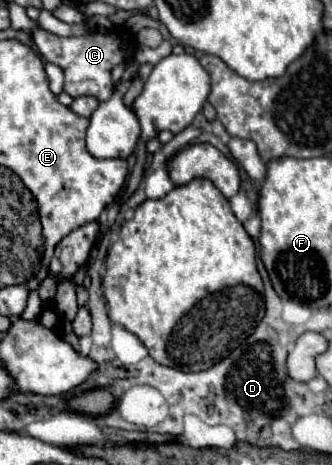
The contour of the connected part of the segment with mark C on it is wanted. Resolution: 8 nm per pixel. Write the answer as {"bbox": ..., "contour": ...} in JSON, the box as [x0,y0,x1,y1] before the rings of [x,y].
{"bbox":[32,30,134,102],"contour":[[[34,30],[32,40],[40,52],[40,56],[62,68],[64,72],[64,92],[70,94],[72,98],[78,96],[94,96],[98,102],[104,102],[112,96],[114,86],[110,78],[110,70],[122,62],[134,52],[134,44],[130,42],[128,32],[88,32],[82,36],[52,36],[50,32],[44,30]]]}

